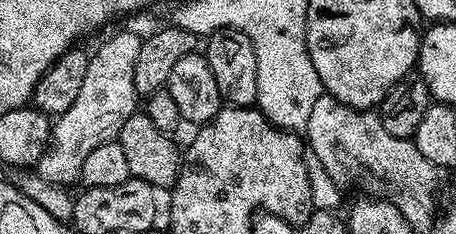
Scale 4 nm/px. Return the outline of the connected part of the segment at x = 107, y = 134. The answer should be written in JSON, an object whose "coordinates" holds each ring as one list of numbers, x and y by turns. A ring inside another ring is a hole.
{"coordinates":[[118,32,115,36,108,37,95,52,89,53,88,71,84,74,84,83,80,85,80,94,76,98,76,102,72,102,72,106,68,110,64,110,64,114,60,114,53,121,50,130,50,144,36,165,37,175,53,184,77,185,79,183,78,175,88,154,92,154,92,150,96,150,96,146,104,146,104,142,118,139,120,126,124,126,124,122,128,122,128,118,132,118,132,114,139,111,140,108,140,97,136,94,136,82,132,82,132,77,142,41,143,37,137,36,134,32]]}

